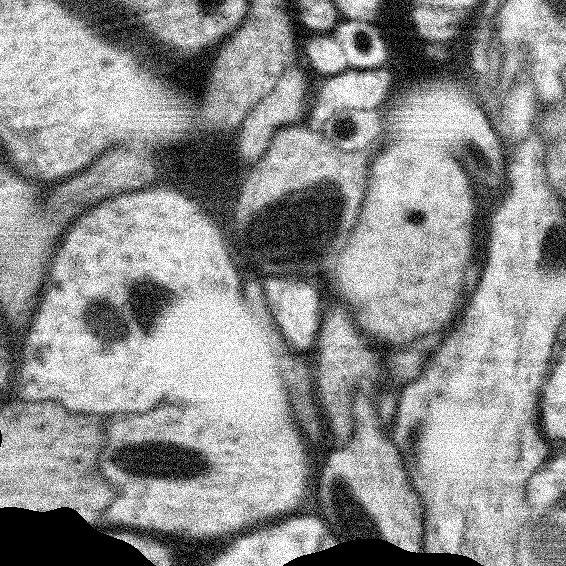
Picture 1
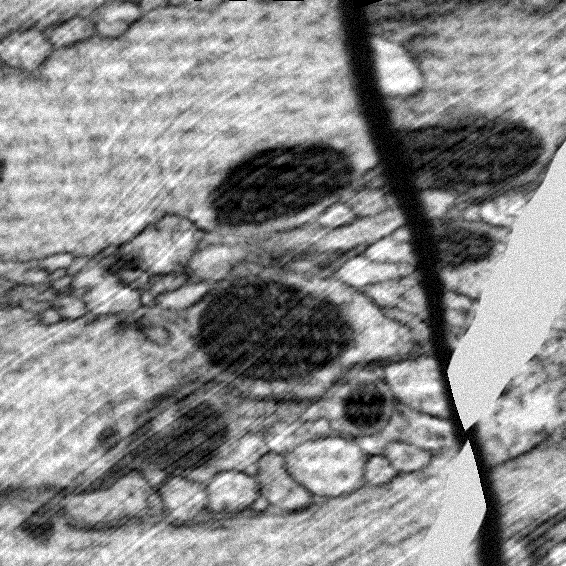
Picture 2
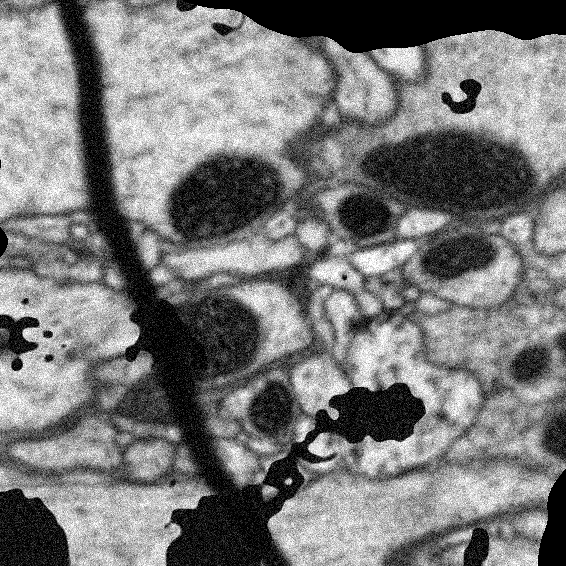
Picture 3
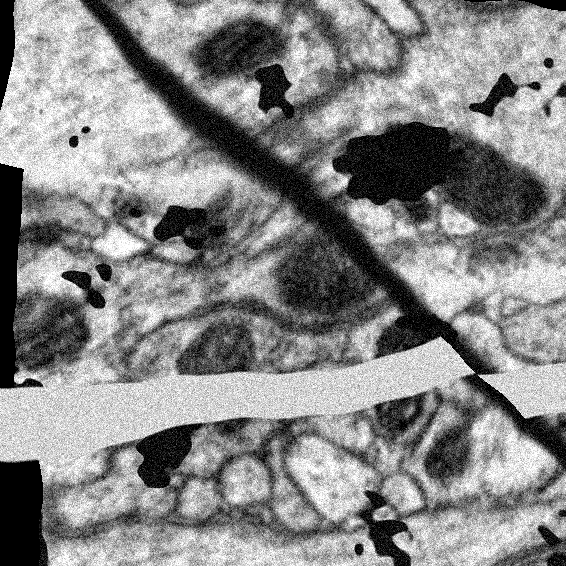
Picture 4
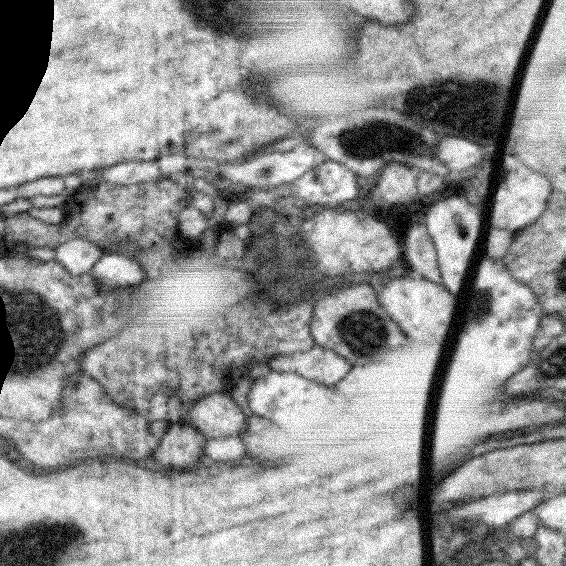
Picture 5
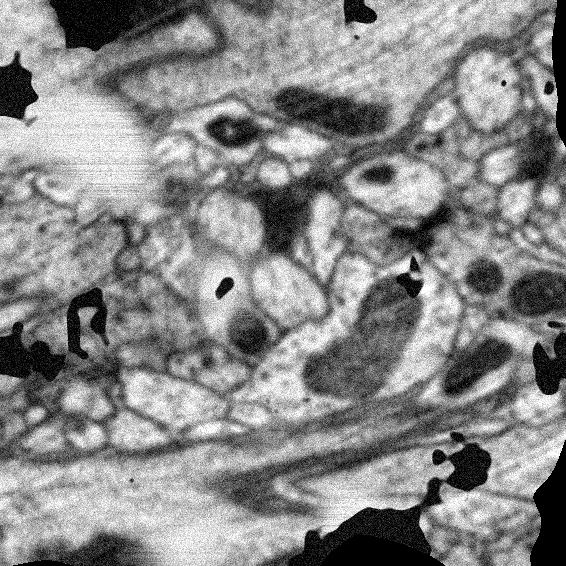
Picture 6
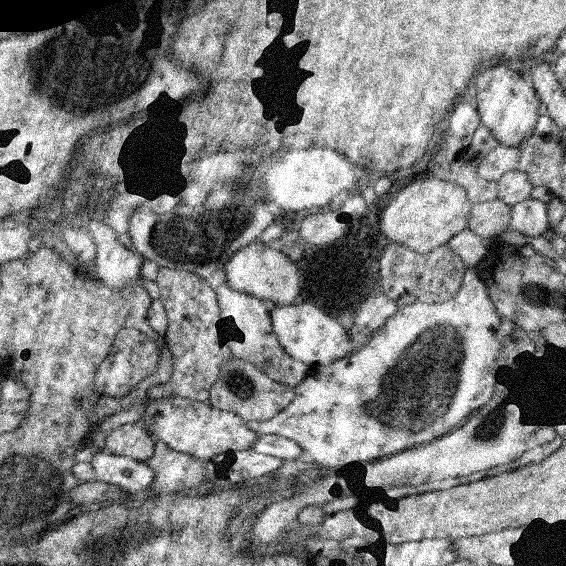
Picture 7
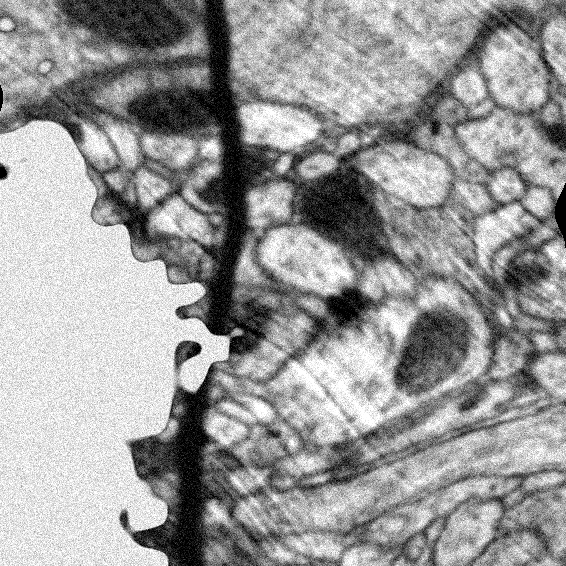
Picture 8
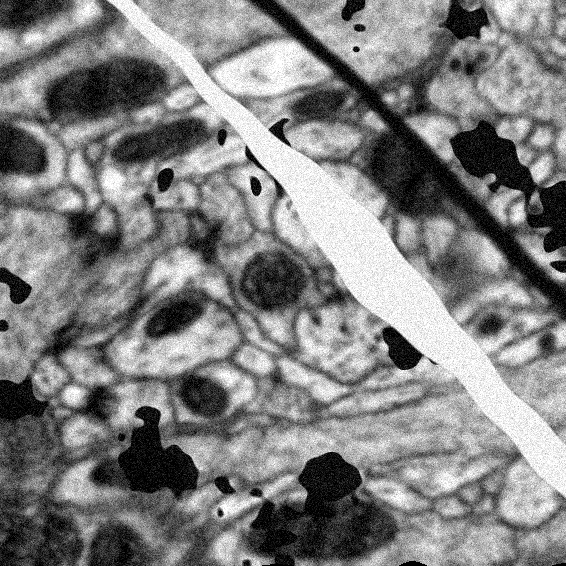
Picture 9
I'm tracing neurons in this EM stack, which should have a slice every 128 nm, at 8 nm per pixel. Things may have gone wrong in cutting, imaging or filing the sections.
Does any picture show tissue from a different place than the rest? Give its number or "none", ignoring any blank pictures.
1

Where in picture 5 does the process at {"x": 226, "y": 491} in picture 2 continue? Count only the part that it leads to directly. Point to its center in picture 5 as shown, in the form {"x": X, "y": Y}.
{"x": 219, "y": 417}

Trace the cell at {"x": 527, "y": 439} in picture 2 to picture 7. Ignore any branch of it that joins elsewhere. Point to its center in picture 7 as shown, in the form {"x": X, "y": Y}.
{"x": 429, "y": 368}

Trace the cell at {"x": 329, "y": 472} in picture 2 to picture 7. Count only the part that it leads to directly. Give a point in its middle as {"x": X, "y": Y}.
{"x": 192, "y": 427}

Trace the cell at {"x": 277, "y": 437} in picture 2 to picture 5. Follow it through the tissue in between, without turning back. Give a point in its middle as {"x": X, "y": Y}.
{"x": 320, "y": 366}

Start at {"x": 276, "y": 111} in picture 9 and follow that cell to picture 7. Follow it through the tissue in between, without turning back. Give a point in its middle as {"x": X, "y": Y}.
{"x": 199, "y": 241}

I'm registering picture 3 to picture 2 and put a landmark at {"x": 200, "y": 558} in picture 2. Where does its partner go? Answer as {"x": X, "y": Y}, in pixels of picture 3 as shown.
{"x": 160, "y": 519}

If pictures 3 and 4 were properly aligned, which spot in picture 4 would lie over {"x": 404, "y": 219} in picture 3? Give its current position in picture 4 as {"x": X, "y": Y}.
{"x": 456, "y": 219}

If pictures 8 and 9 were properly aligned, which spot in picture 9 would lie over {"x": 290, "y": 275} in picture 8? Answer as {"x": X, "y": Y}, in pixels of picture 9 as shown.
{"x": 302, "y": 251}

